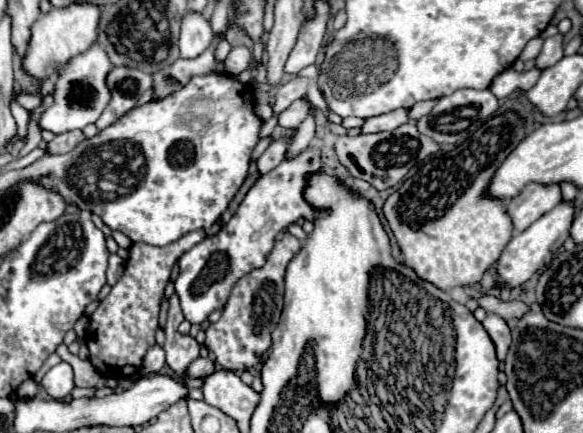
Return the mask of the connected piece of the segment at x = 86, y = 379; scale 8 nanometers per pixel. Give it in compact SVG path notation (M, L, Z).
M64 343L56 349L56 353L72 365L76 387L98 387L98 381L102 379L102 375L92 367L90 361L82 361L78 355L72 355Z

